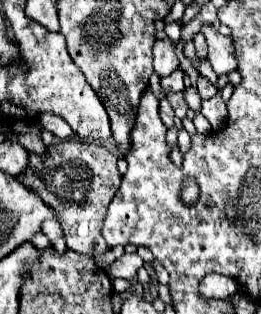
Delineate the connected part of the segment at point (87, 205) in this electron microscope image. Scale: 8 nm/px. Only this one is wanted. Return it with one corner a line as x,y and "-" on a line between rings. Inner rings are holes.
67,139
67,141
53,143
51,147
47,147
47,153
43,157
37,157
31,153
31,169
19,175
19,179
27,183
27,187
31,187
43,201
47,201
47,205
51,205
59,213
59,223
63,227
63,233
67,235
67,249
83,253
83,255
103,255
109,251
101,235
101,227
105,221
109,201
119,189
121,173
117,169
117,157
107,147
79,141
79,139

